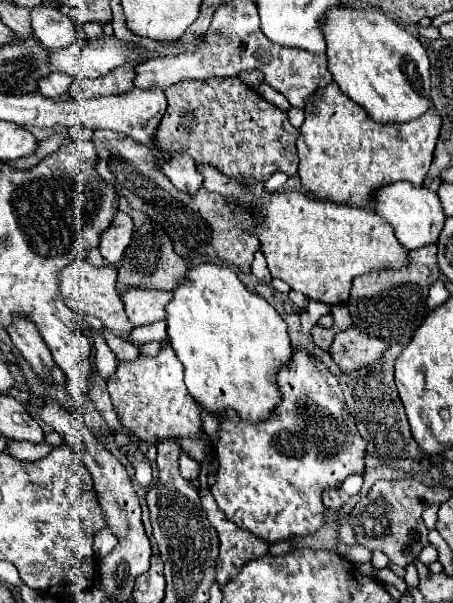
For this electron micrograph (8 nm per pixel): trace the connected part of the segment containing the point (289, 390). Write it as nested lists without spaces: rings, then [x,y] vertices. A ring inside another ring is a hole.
[[[293,351],[291,365],[287,369],[281,369],[277,385],[283,395],[283,401],[269,421],[249,425],[237,419],[233,411],[227,411],[227,417],[221,419],[219,443],[215,447],[215,455],[219,459],[219,473],[217,483],[211,487],[219,509],[231,523],[251,531],[253,535],[269,543],[315,533],[323,525],[323,489],[337,487],[347,475],[363,473],[363,457],[367,451],[367,443],[359,435],[355,419],[345,409],[343,391],[337,379],[319,359],[309,357],[303,351]]]

